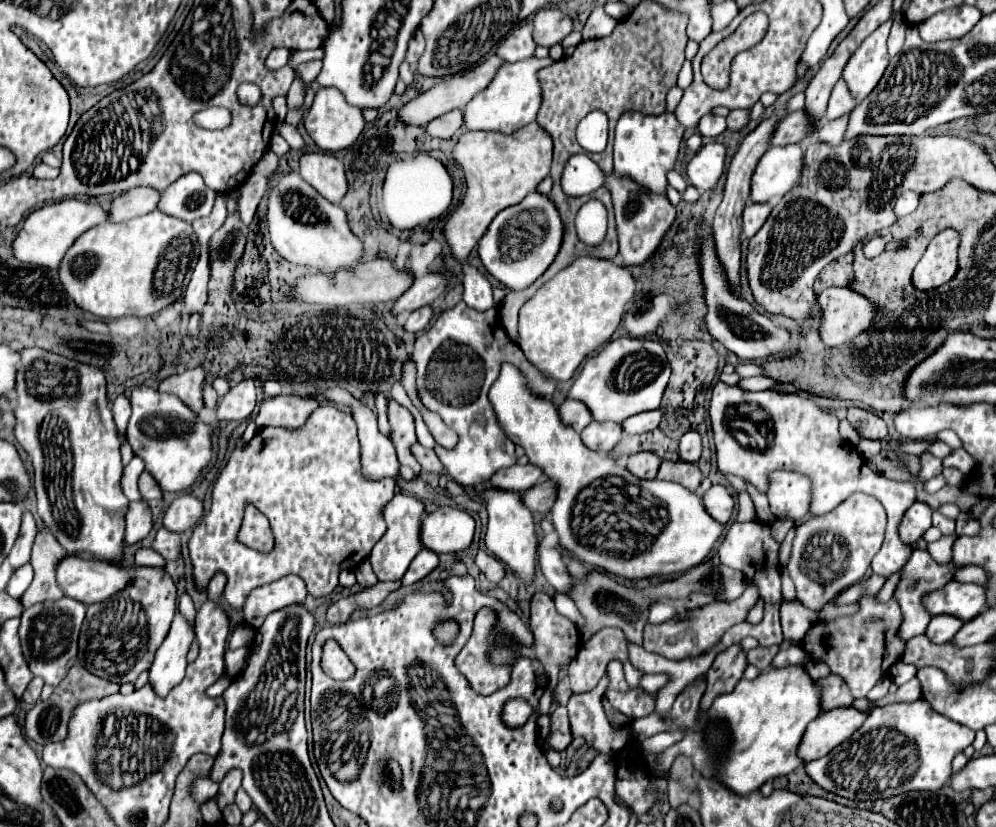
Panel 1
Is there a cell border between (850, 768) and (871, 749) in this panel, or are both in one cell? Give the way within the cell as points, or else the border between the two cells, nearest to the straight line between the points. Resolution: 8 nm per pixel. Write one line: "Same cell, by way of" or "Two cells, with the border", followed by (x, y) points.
Same cell, by way of (858, 755)

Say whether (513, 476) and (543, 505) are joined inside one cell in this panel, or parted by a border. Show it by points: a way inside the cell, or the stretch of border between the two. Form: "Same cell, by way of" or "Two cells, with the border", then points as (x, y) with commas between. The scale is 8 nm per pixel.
Two cells, with the border (521, 494), (524, 493), (526, 489), (530, 489), (530, 487), (533, 487), (534, 485), (536, 485), (536, 483), (539, 483), (544, 478)

